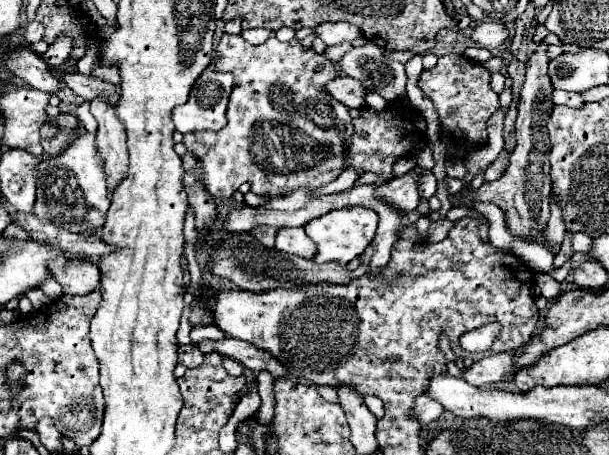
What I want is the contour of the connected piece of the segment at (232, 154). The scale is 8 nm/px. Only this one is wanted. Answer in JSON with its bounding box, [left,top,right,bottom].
[184,35,352,199]

